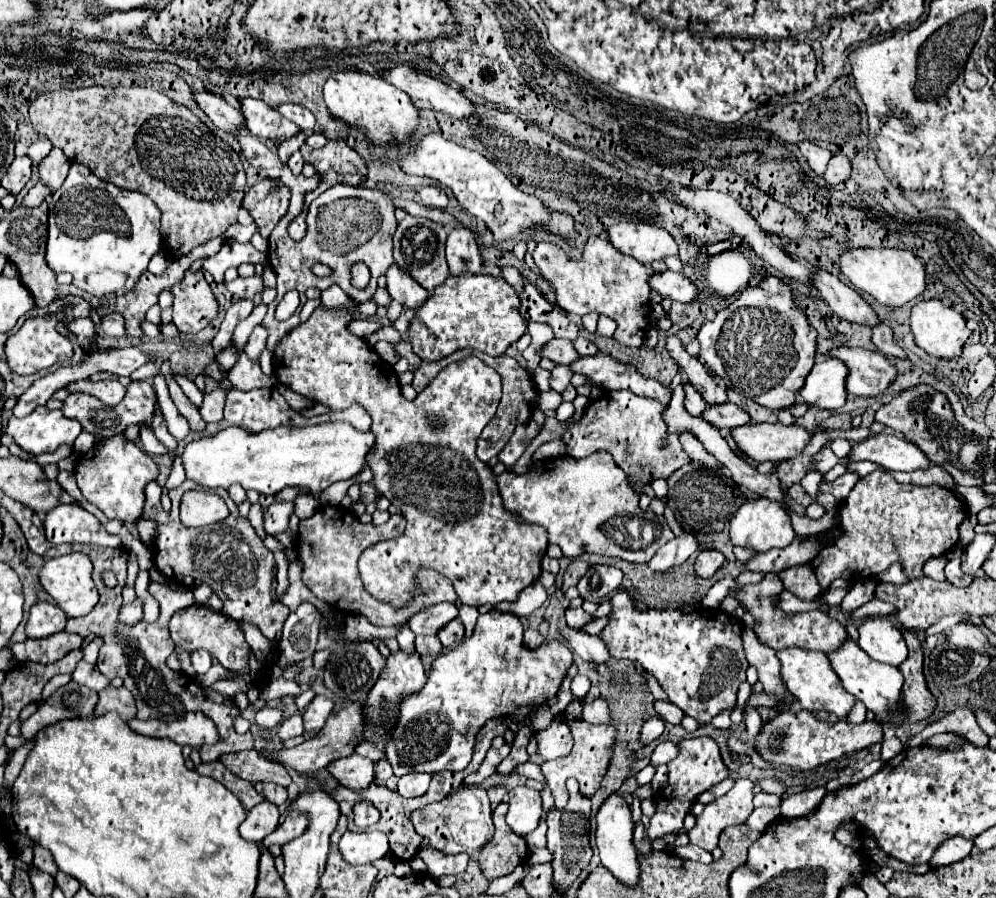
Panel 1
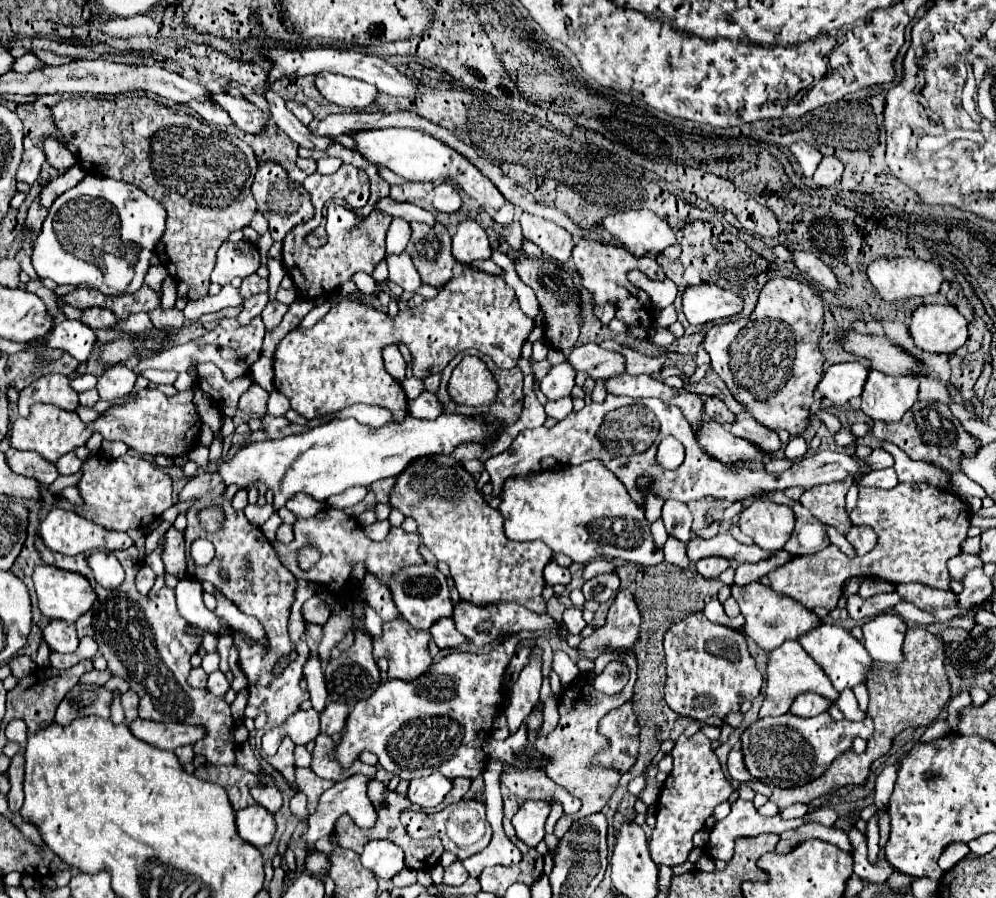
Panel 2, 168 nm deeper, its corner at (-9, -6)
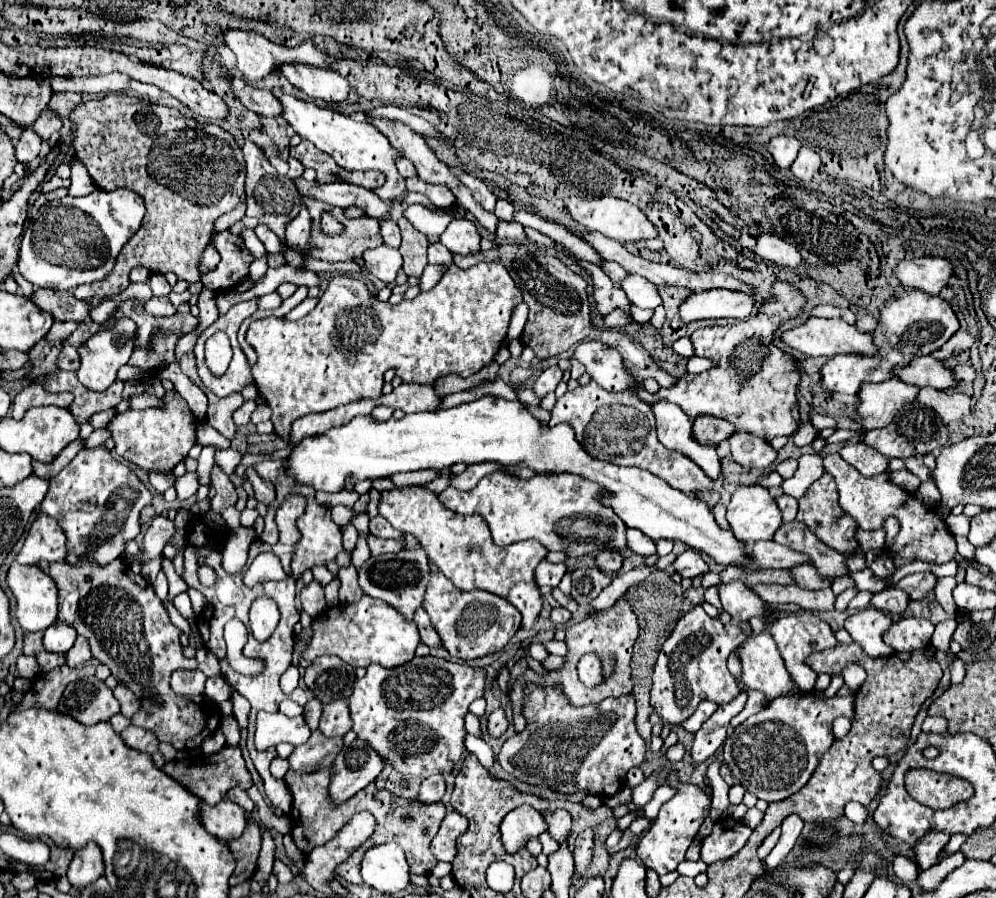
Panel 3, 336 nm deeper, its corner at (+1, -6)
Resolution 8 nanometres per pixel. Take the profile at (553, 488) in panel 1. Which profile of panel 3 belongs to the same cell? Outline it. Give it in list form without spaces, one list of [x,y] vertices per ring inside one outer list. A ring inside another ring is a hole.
[[[494,472],[482,482],[472,492],[460,492],[454,486],[448,486],[440,496],[442,504],[448,506],[450,510],[458,514],[480,514],[492,532],[492,540],[498,546],[508,546],[520,540],[538,540],[542,542],[548,550],[560,550],[566,556],[586,556],[586,554],[596,554],[602,550],[626,550],[626,524],[620,520],[620,516],[610,510],[610,506],[604,506],[602,498],[610,494],[600,486],[598,482],[590,482],[588,478],[576,476],[576,474],[536,474],[530,480],[516,478],[508,472]]]

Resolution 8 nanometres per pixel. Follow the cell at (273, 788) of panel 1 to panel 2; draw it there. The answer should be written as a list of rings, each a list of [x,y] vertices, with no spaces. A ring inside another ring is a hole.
[[[254,786],[252,798],[256,800],[256,804],[264,806],[270,812],[278,812],[282,806],[282,796],[274,786]]]

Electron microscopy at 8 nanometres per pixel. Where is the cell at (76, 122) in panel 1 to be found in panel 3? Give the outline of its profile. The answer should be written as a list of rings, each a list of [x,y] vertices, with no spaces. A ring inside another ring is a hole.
[[[106,94],[100,100],[76,104],[70,112],[70,122],[74,136],[74,154],[86,166],[94,184],[102,190],[128,188],[140,194],[146,204],[146,218],[142,222],[142,228],[122,248],[122,254],[118,256],[110,278],[94,284],[82,284],[74,290],[74,296],[86,300],[90,296],[104,298],[122,292],[128,286],[130,270],[138,264],[144,264],[154,274],[174,272],[180,280],[186,280],[188,284],[198,282],[198,266],[214,234],[214,222],[222,214],[234,210],[242,202],[244,194],[246,162],[242,156],[242,148],[236,144],[234,136],[216,124],[202,124],[198,120],[182,116],[174,108],[152,104],[144,98],[128,94]]]

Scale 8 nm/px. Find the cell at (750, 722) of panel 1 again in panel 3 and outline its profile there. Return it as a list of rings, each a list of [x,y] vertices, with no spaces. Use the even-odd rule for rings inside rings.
[[[768,630],[758,636],[748,636],[744,644],[738,646],[738,654],[742,658],[744,684],[760,690],[766,696],[766,702],[772,702],[778,696],[790,696],[800,690],[786,670],[776,642]]]

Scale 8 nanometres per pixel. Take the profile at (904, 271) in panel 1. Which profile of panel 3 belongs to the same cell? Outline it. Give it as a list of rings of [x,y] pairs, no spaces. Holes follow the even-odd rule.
[[[904,258],[894,268],[894,276],[906,290],[922,290],[938,296],[952,276],[952,264],[942,258]]]

